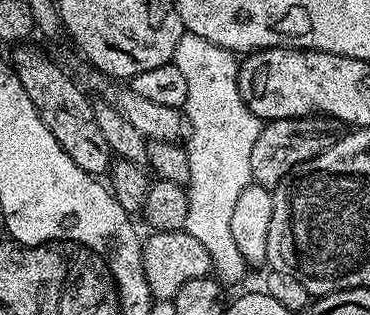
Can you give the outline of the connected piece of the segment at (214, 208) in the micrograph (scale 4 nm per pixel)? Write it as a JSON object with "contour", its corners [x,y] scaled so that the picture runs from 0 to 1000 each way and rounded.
{"contour":[[[495,102],[486,140],[476,140],[468,203],[486,216],[508,263],[508,317],[497,340],[508,435],[497,460],[514,571],[503,603],[508,698],[500,730],[551,775],[551,800],[562,800],[589,892],[614,911],[632,908],[662,889],[670,848],[649,813],[649,787],[638,787],[638,762],[627,762],[627,660],[638,660],[649,610],[678,587],[681,470],[714,387],[684,362],[649,305],[649,184],[632,162],[595,152],[573,140],[573,127],[551,127],[551,114]]]}

